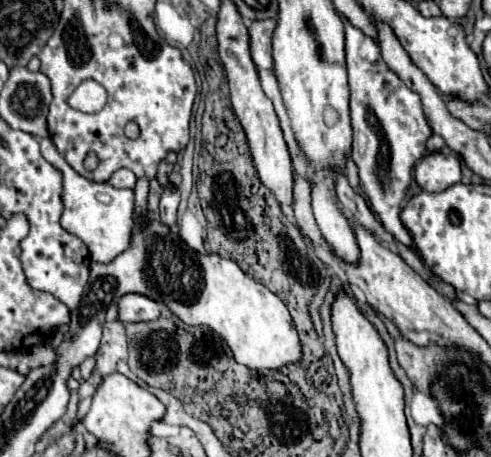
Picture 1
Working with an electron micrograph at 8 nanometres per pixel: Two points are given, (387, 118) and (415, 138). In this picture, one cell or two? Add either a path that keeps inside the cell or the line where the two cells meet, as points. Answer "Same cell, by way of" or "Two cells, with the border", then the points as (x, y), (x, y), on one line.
Same cell, by way of (412, 139)

